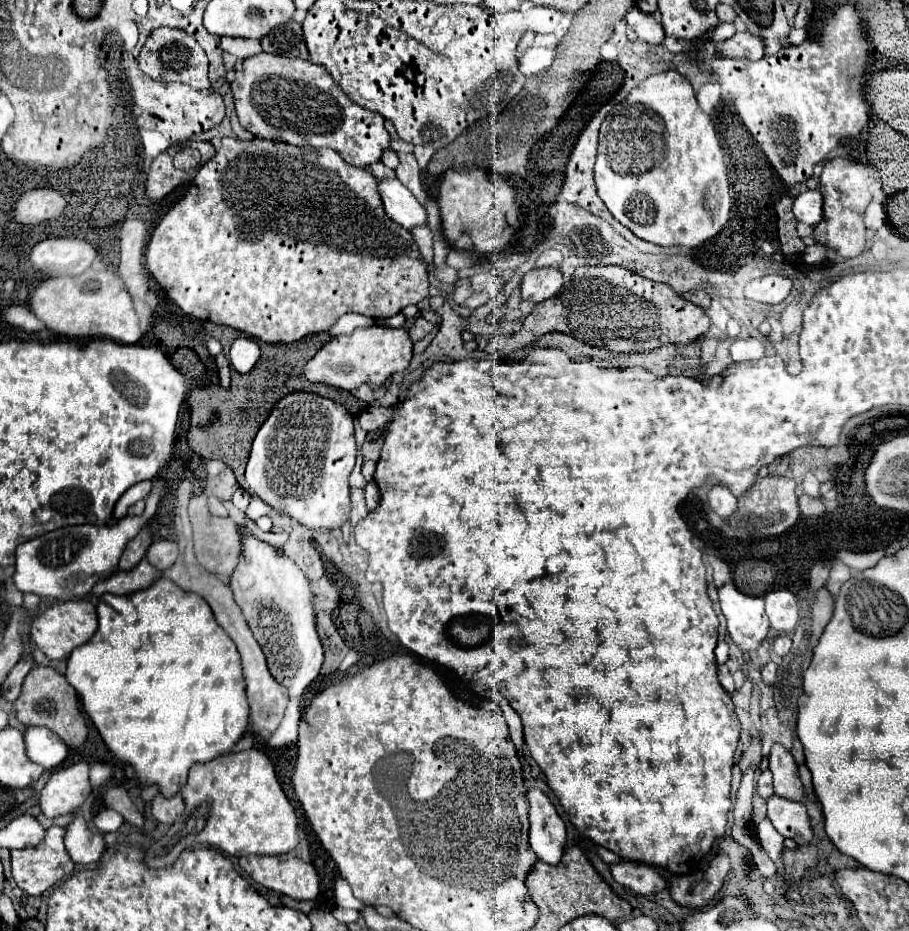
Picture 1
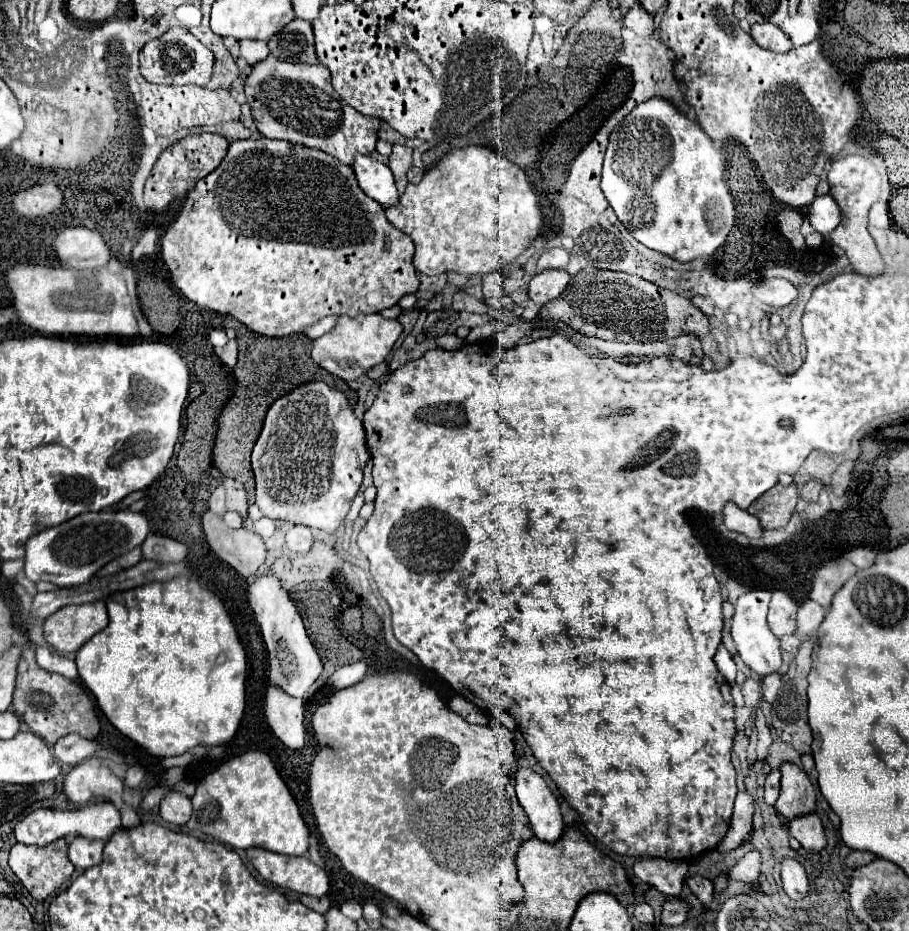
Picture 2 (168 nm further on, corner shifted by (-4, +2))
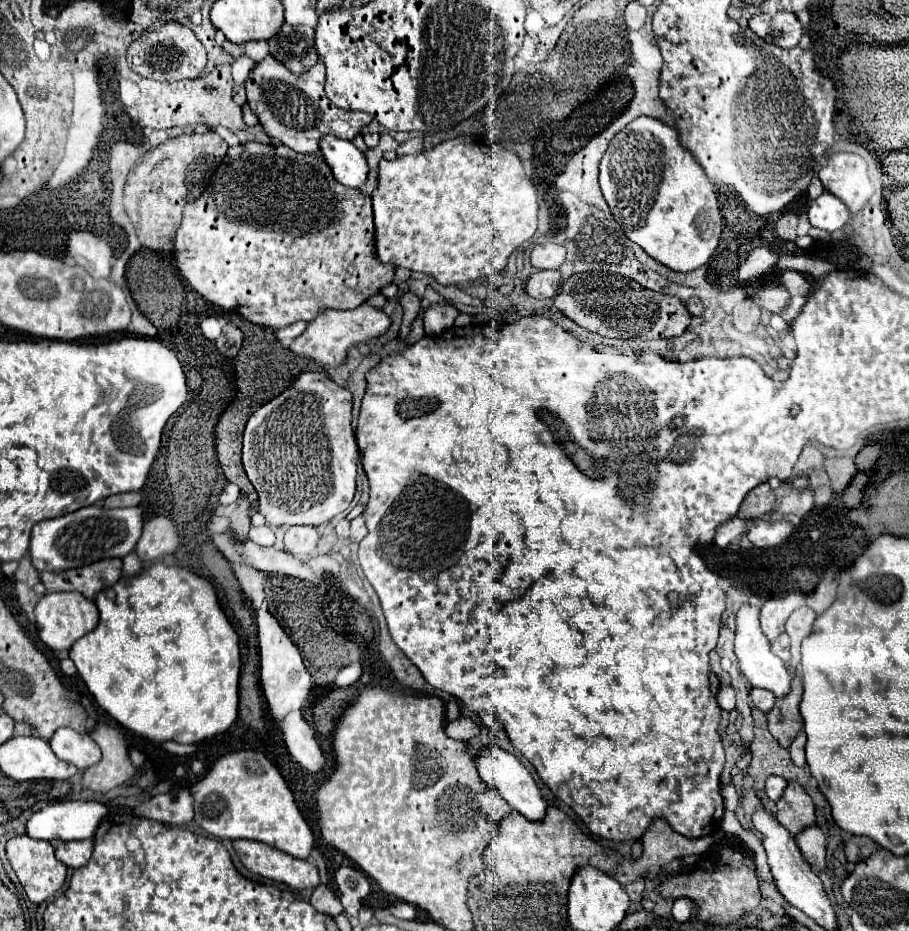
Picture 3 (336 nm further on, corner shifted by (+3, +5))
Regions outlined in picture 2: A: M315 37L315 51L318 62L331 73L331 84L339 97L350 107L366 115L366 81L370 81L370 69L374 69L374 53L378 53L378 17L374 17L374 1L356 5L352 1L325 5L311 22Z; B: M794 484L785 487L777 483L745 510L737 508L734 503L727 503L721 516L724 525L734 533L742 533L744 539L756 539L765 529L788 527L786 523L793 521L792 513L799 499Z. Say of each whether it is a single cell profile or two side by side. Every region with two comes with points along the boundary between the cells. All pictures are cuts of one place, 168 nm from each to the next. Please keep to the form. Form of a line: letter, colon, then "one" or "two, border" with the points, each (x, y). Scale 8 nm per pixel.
A: one
B: two, border (744, 510), (755, 516), (764, 529)

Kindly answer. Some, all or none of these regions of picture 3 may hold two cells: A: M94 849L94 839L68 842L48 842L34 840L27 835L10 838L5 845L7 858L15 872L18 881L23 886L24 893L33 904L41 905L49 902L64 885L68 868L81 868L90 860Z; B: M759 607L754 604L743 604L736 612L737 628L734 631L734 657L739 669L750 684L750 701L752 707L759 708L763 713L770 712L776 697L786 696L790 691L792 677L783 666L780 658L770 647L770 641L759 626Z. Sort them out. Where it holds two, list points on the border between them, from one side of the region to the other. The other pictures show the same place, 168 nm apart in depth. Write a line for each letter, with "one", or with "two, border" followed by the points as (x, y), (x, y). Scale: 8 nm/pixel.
A: two, border (55, 844), (54, 855), (68, 867)
B: two, border (751, 688), (763, 687), (776, 696)

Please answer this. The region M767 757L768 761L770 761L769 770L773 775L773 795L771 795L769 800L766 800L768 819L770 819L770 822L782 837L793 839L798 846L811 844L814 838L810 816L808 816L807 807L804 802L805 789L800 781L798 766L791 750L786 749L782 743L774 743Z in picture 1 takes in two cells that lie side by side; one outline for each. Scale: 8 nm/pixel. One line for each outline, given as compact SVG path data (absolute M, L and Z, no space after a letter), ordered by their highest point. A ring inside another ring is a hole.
M774 743L767 757L773 775L773 794L790 801L803 802L805 789L791 750L786 749L782 743Z
M771 795L766 800L768 819L776 831L784 838L790 838L799 845L811 844L814 841L805 802L794 802L778 795Z

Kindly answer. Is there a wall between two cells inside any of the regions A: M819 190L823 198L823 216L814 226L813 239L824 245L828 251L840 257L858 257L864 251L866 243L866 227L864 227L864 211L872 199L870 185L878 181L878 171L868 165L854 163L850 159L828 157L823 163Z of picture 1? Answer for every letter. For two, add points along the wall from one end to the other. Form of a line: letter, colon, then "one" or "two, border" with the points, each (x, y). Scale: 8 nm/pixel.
A: one

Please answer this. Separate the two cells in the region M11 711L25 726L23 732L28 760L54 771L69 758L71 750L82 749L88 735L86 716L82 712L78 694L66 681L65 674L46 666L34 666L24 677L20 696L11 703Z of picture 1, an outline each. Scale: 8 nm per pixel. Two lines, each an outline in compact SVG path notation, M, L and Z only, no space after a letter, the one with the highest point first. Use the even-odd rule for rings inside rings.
M34 666L24 677L20 696L11 703L11 711L25 727L46 727L61 737L70 750L82 749L88 735L86 716L82 712L78 694L66 681L65 674L46 666Z
M25 727L23 738L28 760L42 765L44 770L54 771L70 757L71 750L62 738L46 727Z

